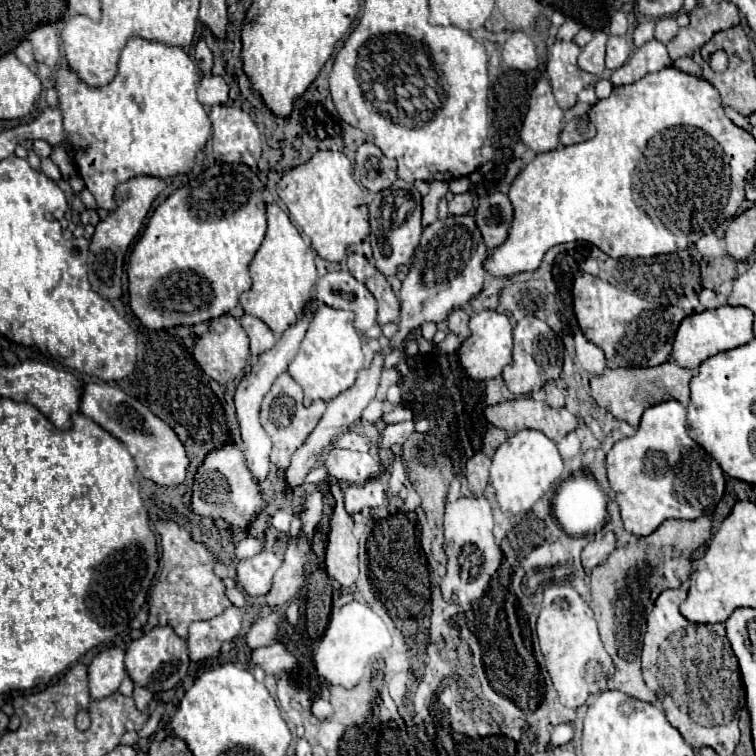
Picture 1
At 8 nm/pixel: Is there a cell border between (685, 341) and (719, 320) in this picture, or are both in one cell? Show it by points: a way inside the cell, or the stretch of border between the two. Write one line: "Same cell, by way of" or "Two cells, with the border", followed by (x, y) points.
Same cell, by way of (702, 334)

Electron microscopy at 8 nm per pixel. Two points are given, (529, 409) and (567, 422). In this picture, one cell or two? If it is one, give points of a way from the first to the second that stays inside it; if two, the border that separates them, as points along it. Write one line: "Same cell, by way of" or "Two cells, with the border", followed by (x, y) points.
Same cell, by way of (542, 423)

